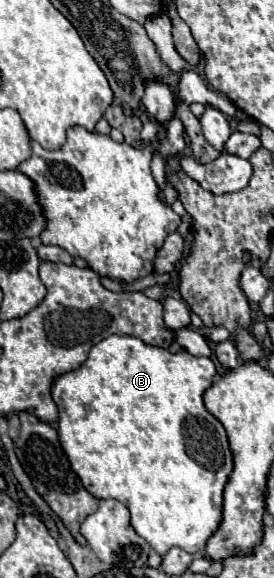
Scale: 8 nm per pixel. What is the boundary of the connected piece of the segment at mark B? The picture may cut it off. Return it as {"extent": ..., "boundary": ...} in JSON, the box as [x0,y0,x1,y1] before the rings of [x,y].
{"extent":[52,336,234,554],"boundary":[[[108,336],[108,338],[104,338],[104,340],[100,340],[98,344],[92,346],[92,350],[88,354],[88,360],[78,370],[60,374],[52,384],[52,398],[54,398],[56,408],[58,408],[58,422],[56,422],[58,440],[60,440],[64,452],[70,460],[70,466],[80,476],[84,488],[92,496],[96,496],[96,498],[114,498],[114,500],[120,500],[122,504],[126,504],[130,514],[132,514],[134,530],[158,554],[164,554],[174,546],[184,548],[190,554],[204,554],[206,542],[218,530],[218,526],[222,522],[224,488],[226,488],[226,484],[230,480],[230,474],[234,470],[234,458],[232,458],[232,450],[230,450],[224,426],[206,410],[206,406],[202,402],[202,394],[210,386],[210,382],[214,382],[214,376],[216,376],[216,366],[210,358],[196,358],[186,350],[170,354],[166,348],[150,346],[150,344],[146,344],[144,340],[140,340],[136,336]]]}

